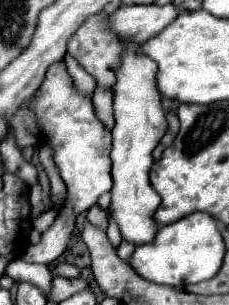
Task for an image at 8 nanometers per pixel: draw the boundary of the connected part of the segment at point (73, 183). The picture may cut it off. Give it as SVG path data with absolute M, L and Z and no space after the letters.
M59 61L49 67L49 72L46 72L44 81L35 96L30 104L30 110L36 118L38 128L42 130L42 134L46 136L46 140L52 148L54 164L56 164L62 180L68 186L68 198L66 198L66 208L62 208L62 212L58 214L54 224L42 234L40 244L28 246L22 260L38 262L38 264L52 264L68 248L68 240L72 236L76 216L80 212L90 210L98 202L98 198L112 188L112 176L110 176L112 134L98 120L98 116L94 112L92 98L82 96L76 90L64 61Z

